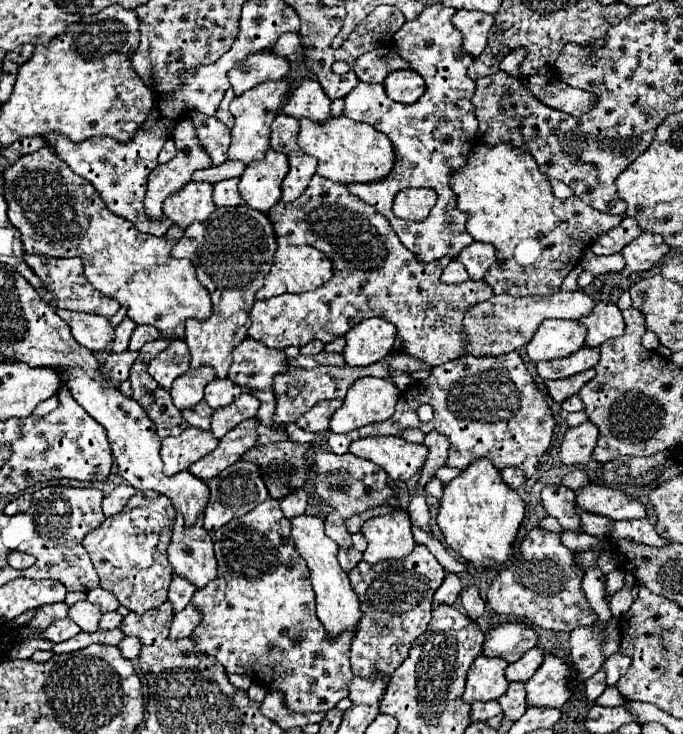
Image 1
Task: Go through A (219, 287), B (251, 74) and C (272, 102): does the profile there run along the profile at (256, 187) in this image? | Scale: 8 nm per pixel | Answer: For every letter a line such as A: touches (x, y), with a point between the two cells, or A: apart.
A: touches (255, 209)
B: apart
C: touches (260, 158)

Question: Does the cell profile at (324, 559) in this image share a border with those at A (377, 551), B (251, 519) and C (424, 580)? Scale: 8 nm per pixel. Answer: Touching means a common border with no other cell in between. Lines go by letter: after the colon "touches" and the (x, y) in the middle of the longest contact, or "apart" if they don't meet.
A: apart
B: touches (313, 588)
C: touches (359, 602)

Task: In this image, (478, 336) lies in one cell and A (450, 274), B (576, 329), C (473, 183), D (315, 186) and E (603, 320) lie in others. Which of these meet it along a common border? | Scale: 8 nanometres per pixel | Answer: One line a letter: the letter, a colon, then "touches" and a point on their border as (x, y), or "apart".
A: apart
B: touches (546, 320)
C: touches (526, 295)
D: touches (463, 321)
E: touches (589, 311)

